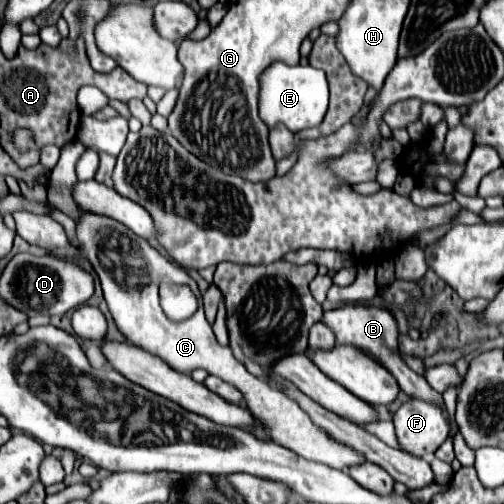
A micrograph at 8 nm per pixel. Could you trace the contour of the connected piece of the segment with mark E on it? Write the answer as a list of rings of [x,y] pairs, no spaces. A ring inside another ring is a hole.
[[[274,61],[262,73],[260,91],[260,117],[268,127],[284,123],[292,133],[316,127],[322,123],[328,109],[328,81],[322,69],[312,65],[286,65],[284,61]]]

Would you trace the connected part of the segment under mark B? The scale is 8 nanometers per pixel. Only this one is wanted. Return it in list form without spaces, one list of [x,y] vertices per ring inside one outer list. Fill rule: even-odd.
[[[342,305],[338,309],[326,311],[322,317],[322,323],[334,333],[336,337],[336,345],[352,345],[358,347],[360,351],[366,351],[370,357],[374,357],[382,367],[386,367],[398,381],[400,389],[410,395],[410,397],[418,397],[418,399],[426,399],[438,405],[442,403],[442,395],[436,393],[428,381],[420,375],[416,375],[400,357],[398,351],[398,327],[394,317],[390,315],[390,311],[380,309],[380,307],[372,307],[372,305]]]

